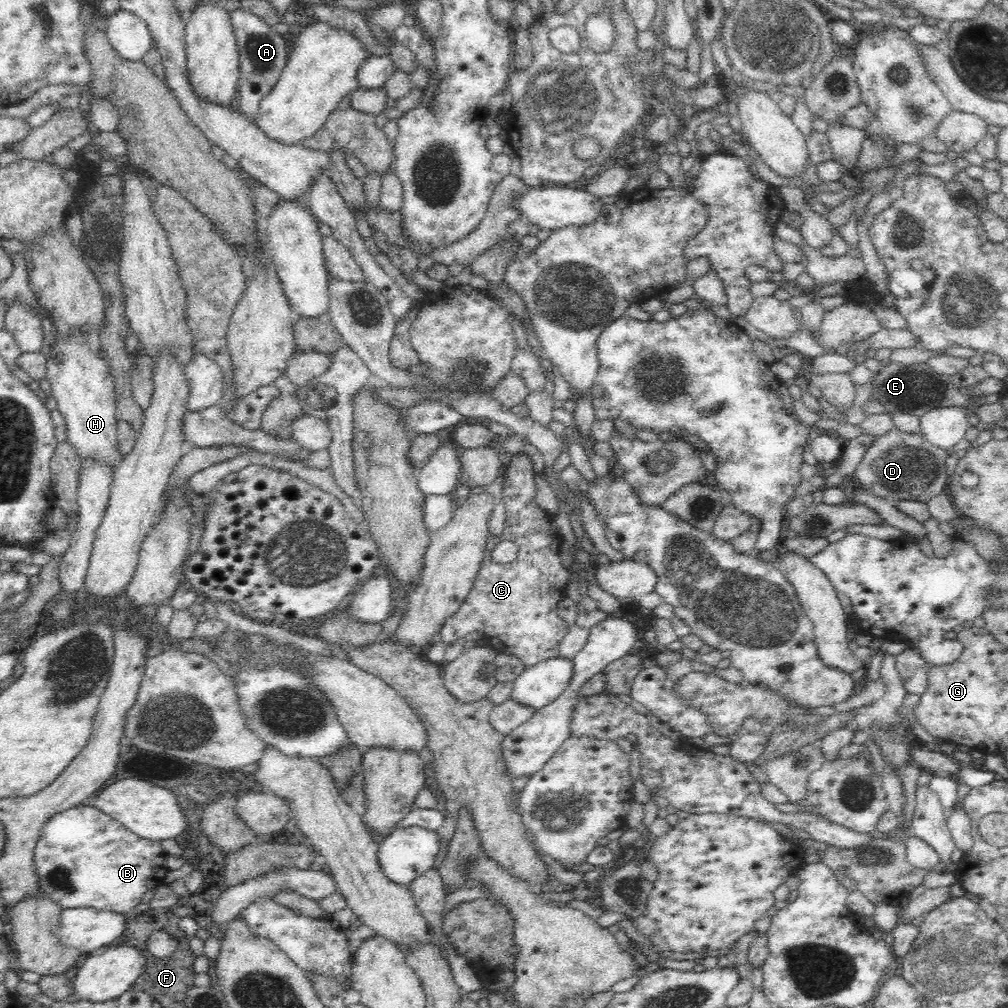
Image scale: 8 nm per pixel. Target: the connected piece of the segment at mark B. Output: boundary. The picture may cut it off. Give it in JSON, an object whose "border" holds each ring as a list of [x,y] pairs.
{"border":[[[91,801],[80,803],[58,813],[42,828],[42,836],[38,840],[33,858],[38,875],[38,890],[44,891],[63,909],[95,908],[131,916],[134,908],[142,902],[142,896],[148,890],[153,891],[162,885],[168,874],[168,869],[164,866],[166,853],[160,843],[135,836],[121,823],[98,810]]]}

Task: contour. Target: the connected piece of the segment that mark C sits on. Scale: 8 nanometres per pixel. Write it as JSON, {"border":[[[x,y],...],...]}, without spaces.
{"border":[[[516,454],[505,458],[505,460],[506,471],[502,502],[506,509],[506,518],[503,536],[499,539],[508,538],[514,542],[518,546],[517,557],[514,561],[504,564],[492,561],[490,553],[499,539],[490,534],[470,592],[466,595],[460,608],[446,619],[437,639],[449,645],[456,642],[458,638],[465,638],[468,633],[482,632],[487,645],[493,647],[498,654],[512,654],[517,656],[524,666],[531,667],[543,660],[560,657],[560,642],[569,628],[558,615],[556,604],[565,596],[569,573],[562,565],[560,557],[557,556],[563,537],[558,532],[558,527],[552,520],[552,516],[542,510],[535,501],[537,495],[535,474],[530,459],[524,454]]]}

